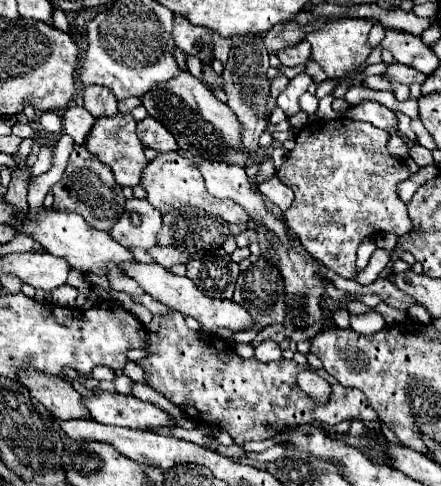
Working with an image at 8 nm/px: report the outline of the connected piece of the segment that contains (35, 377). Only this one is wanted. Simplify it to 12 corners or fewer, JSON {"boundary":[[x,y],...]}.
{"boundary":[[20,368],[20,384],[60,420],[90,418],[66,380]]}

